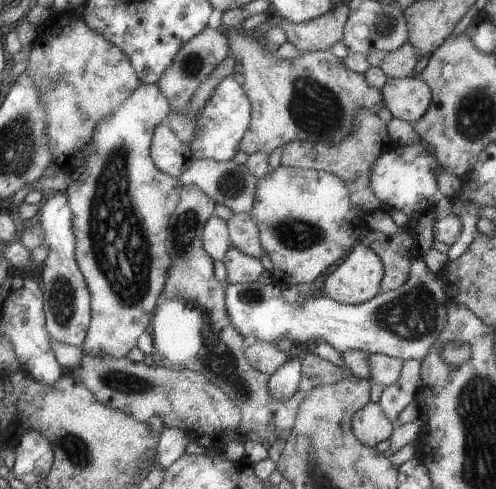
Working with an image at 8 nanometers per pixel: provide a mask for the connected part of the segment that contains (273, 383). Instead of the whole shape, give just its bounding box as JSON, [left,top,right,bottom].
[267,357,301,401]

